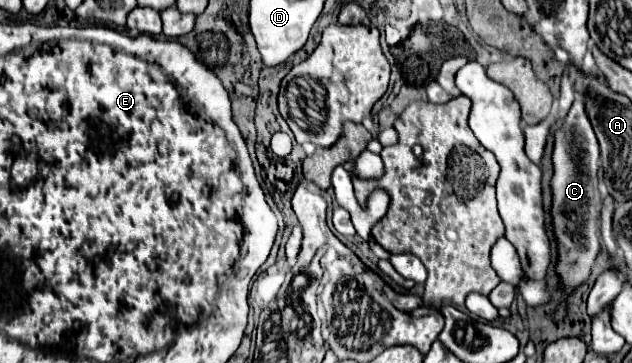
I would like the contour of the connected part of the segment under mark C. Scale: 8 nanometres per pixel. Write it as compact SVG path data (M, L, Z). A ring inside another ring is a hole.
M576 99L564 119L564 123L556 129L554 139L554 177L552 177L552 217L554 217L554 233L558 239L558 275L560 283L564 285L564 297L572 293L578 285L582 285L594 259L600 251L600 207L602 207L602 193L598 187L598 141L592 131L590 119L584 109L584 101Z

